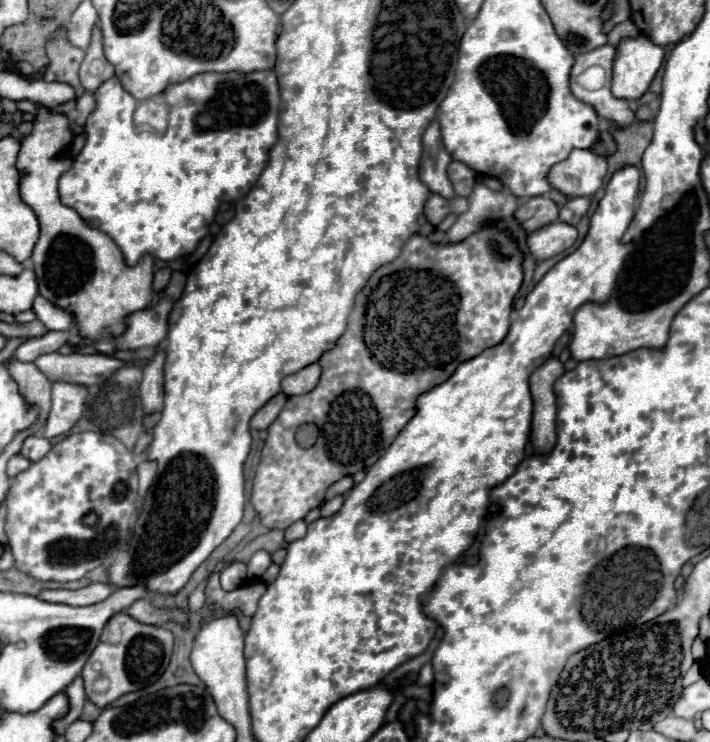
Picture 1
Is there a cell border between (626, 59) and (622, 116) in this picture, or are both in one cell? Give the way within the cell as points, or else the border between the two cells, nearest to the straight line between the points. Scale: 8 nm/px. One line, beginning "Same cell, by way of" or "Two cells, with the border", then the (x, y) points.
Two cells, with the border (617, 47), (617, 57), (613, 64), (612, 85), (610, 85), (610, 89), (613, 96), (632, 103)

